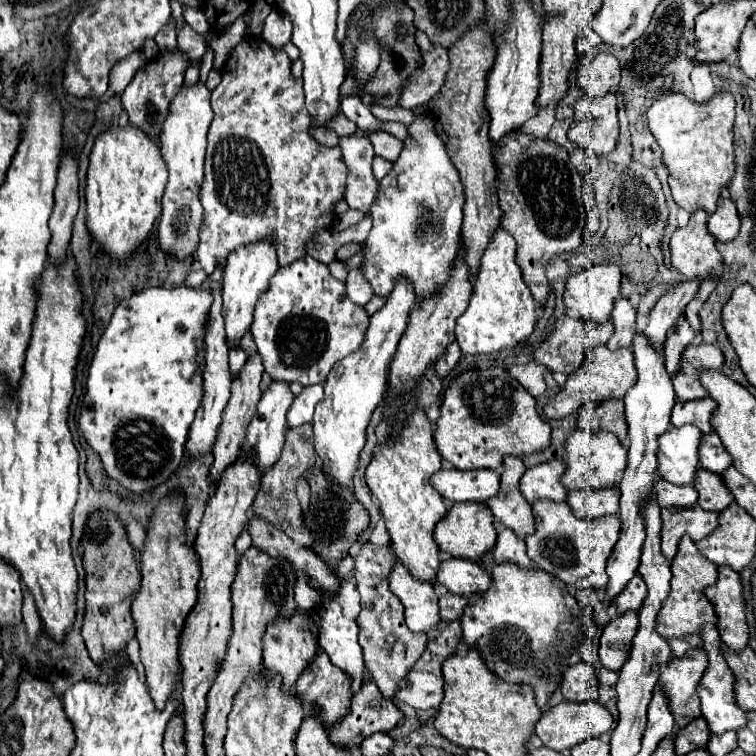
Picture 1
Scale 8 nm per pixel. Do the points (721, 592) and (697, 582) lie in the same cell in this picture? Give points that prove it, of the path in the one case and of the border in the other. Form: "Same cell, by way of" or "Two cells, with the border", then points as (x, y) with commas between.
Two cells, with the border (717, 620), (715, 607), (712, 605), (712, 602), (709, 602), (708, 597), (704, 595), (704, 591), (709, 586), (716, 584), (719, 577), (718, 566)

